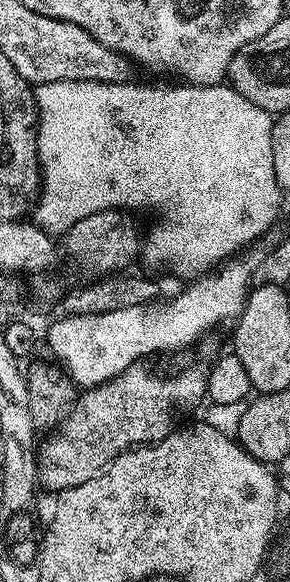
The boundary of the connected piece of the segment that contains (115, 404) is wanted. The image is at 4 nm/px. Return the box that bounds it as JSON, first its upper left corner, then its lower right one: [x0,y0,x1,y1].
[39,362,209,493]

